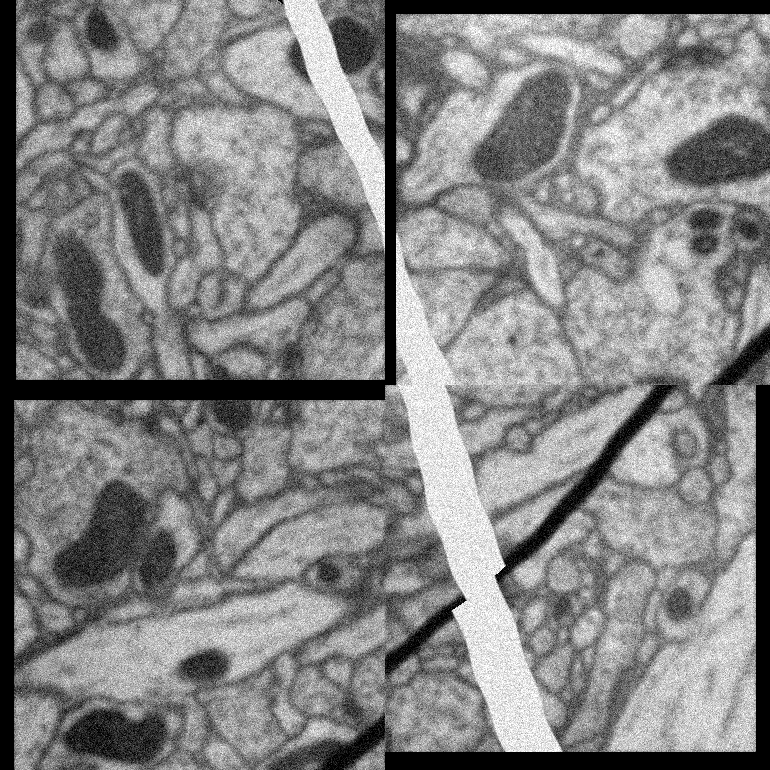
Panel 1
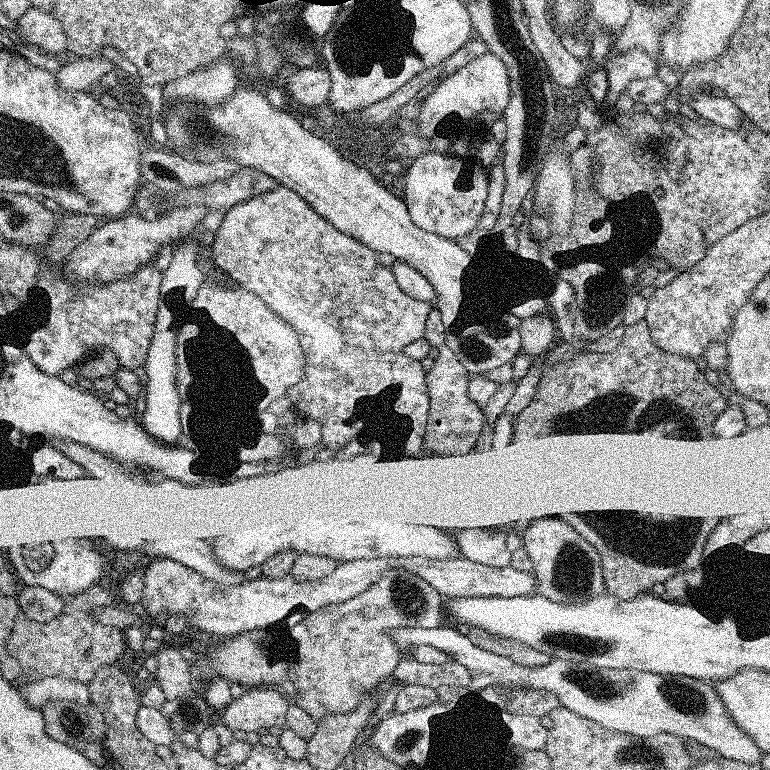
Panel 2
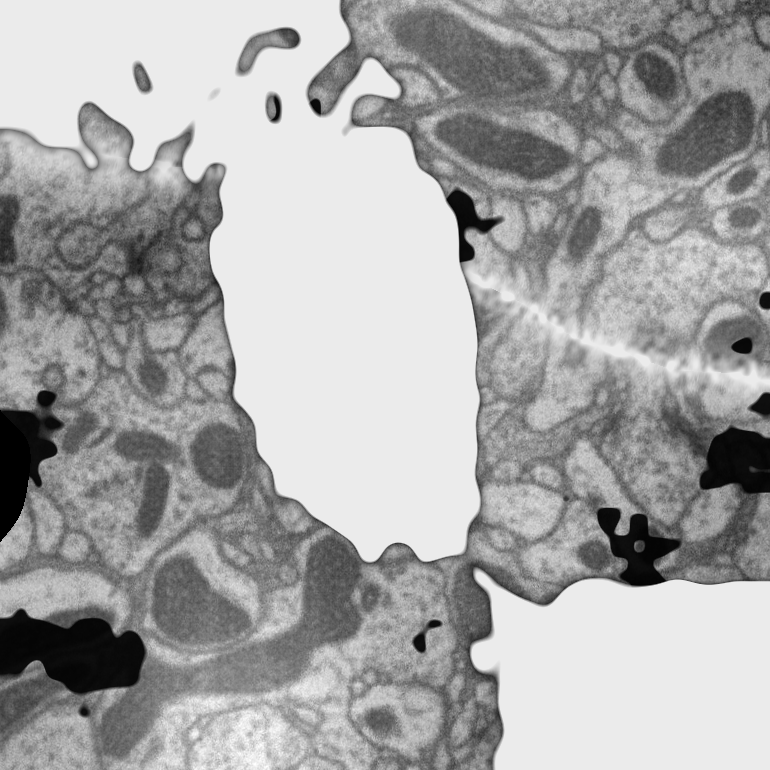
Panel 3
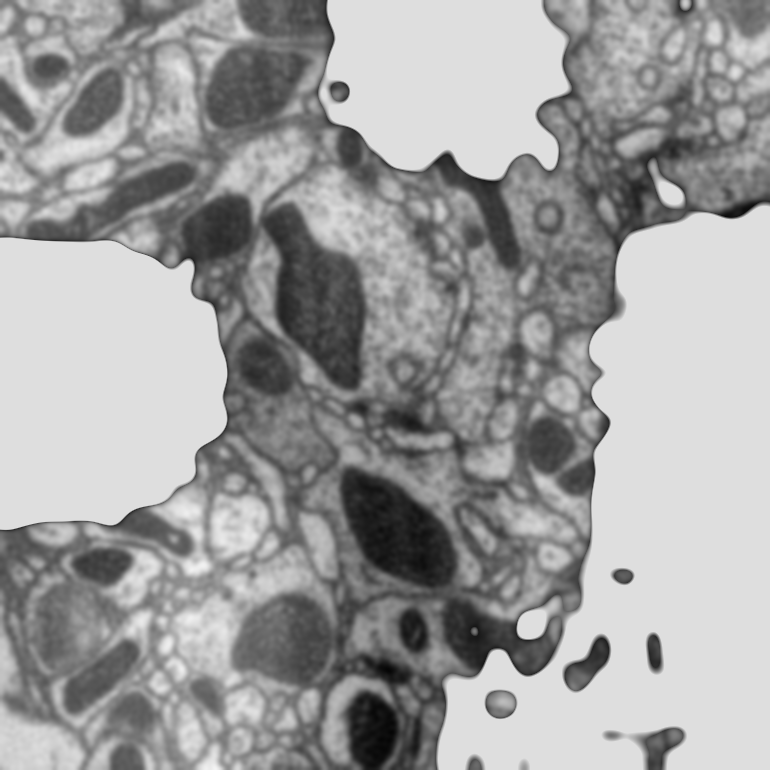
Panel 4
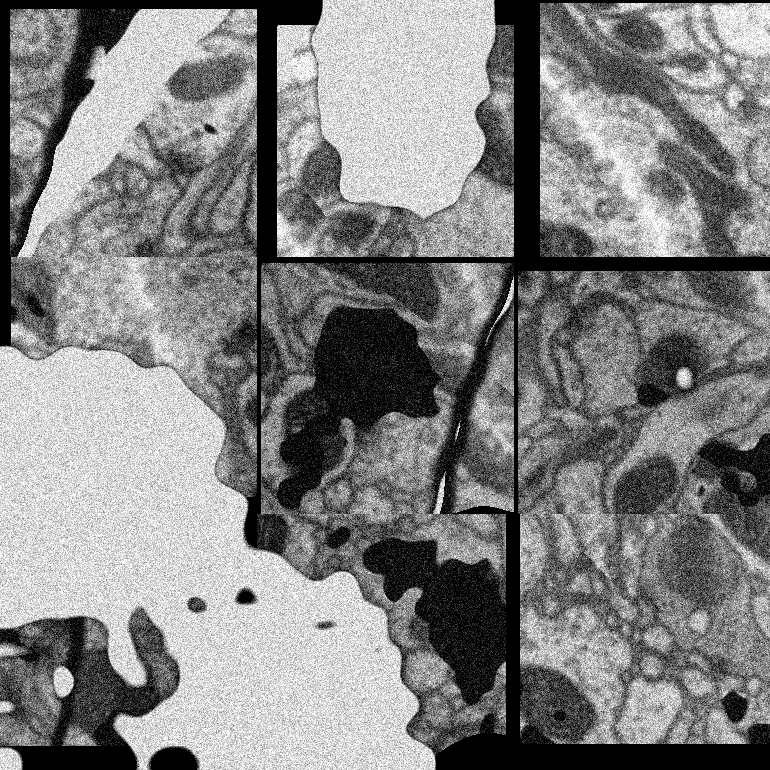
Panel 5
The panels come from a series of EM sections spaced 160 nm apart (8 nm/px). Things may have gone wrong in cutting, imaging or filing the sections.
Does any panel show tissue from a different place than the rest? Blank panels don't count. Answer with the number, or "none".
none

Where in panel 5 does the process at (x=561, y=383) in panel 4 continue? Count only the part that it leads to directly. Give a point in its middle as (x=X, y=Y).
(x=21, y=140)

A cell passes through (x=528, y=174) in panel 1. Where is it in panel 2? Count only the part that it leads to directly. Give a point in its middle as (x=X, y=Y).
(x=247, y=130)

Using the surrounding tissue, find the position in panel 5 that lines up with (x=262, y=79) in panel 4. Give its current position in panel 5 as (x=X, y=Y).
(x=697, y=335)

